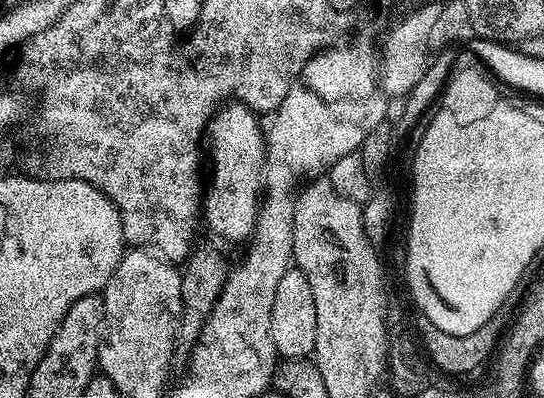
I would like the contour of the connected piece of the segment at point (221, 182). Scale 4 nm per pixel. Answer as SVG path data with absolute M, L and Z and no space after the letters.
M241 104L231 105L229 108L223 109L221 113L213 119L212 122L212 134L214 130L214 179L209 179L208 189L204 194L204 222L211 226L216 233L222 238L243 238L243 240L249 239L254 233L254 221L258 215L258 204L260 201L260 195L264 189L264 171L266 169L266 139L264 137L263 127L258 127L259 115L255 111L249 110L247 106Z

